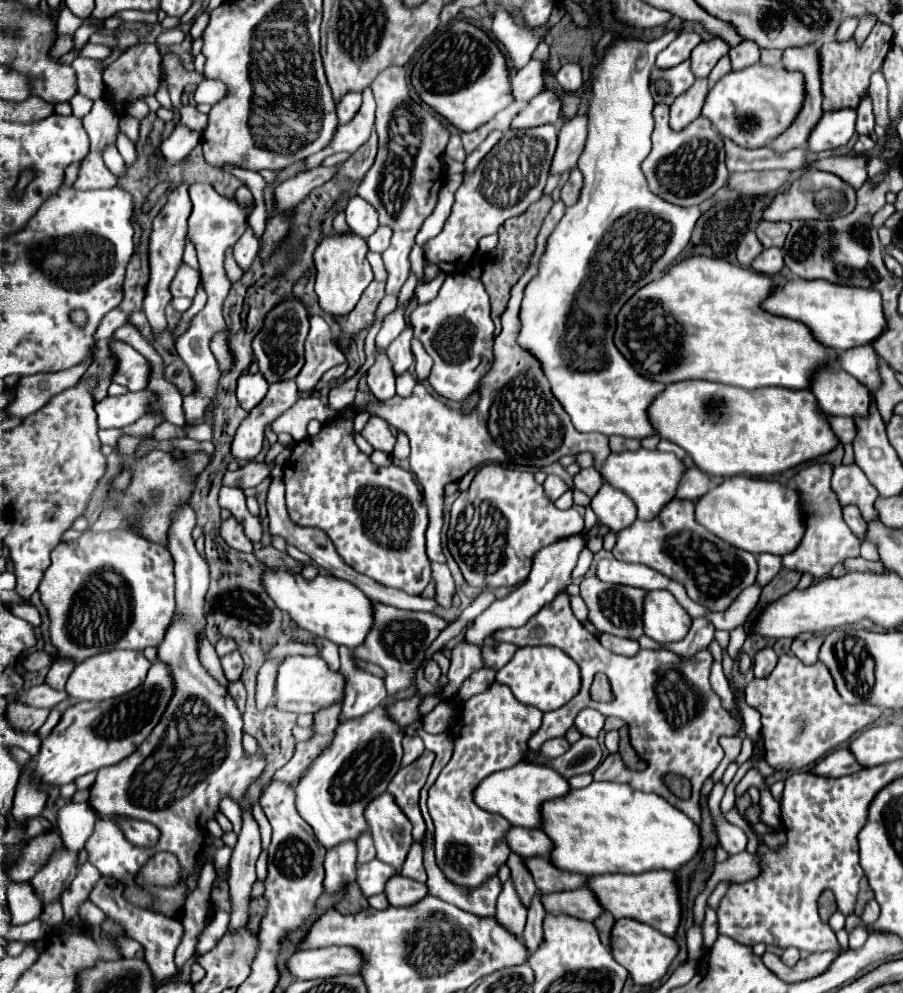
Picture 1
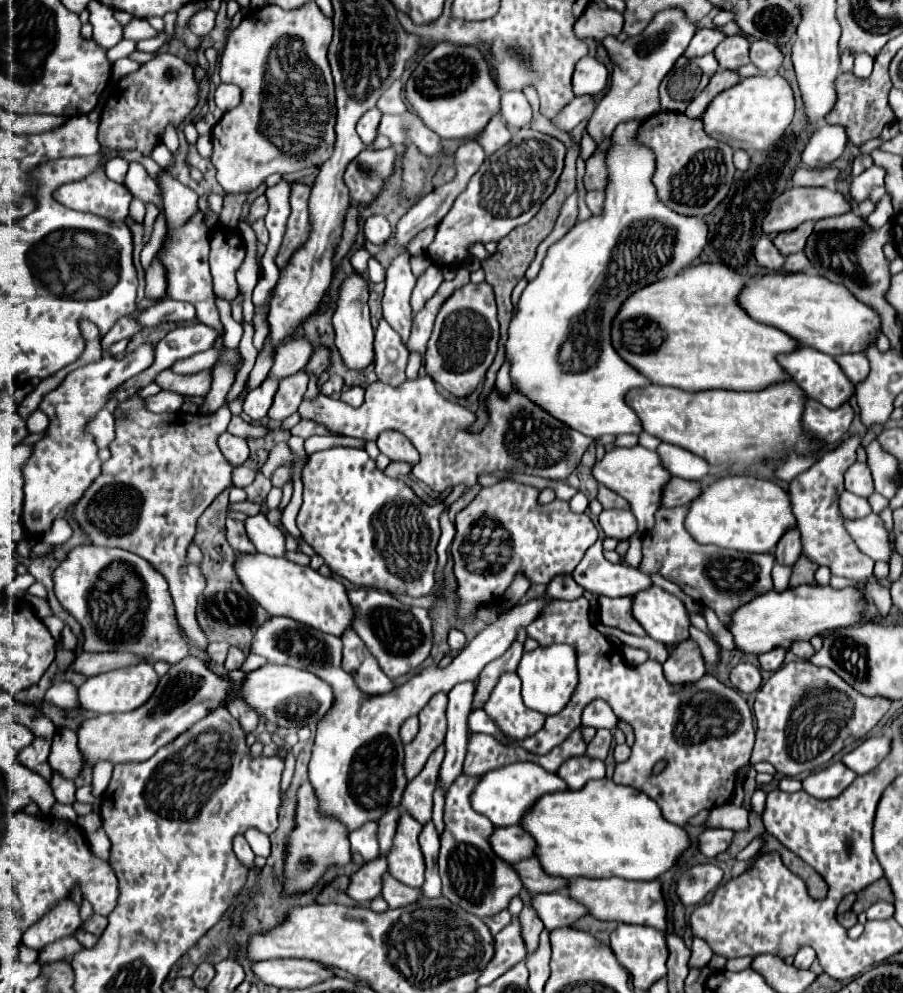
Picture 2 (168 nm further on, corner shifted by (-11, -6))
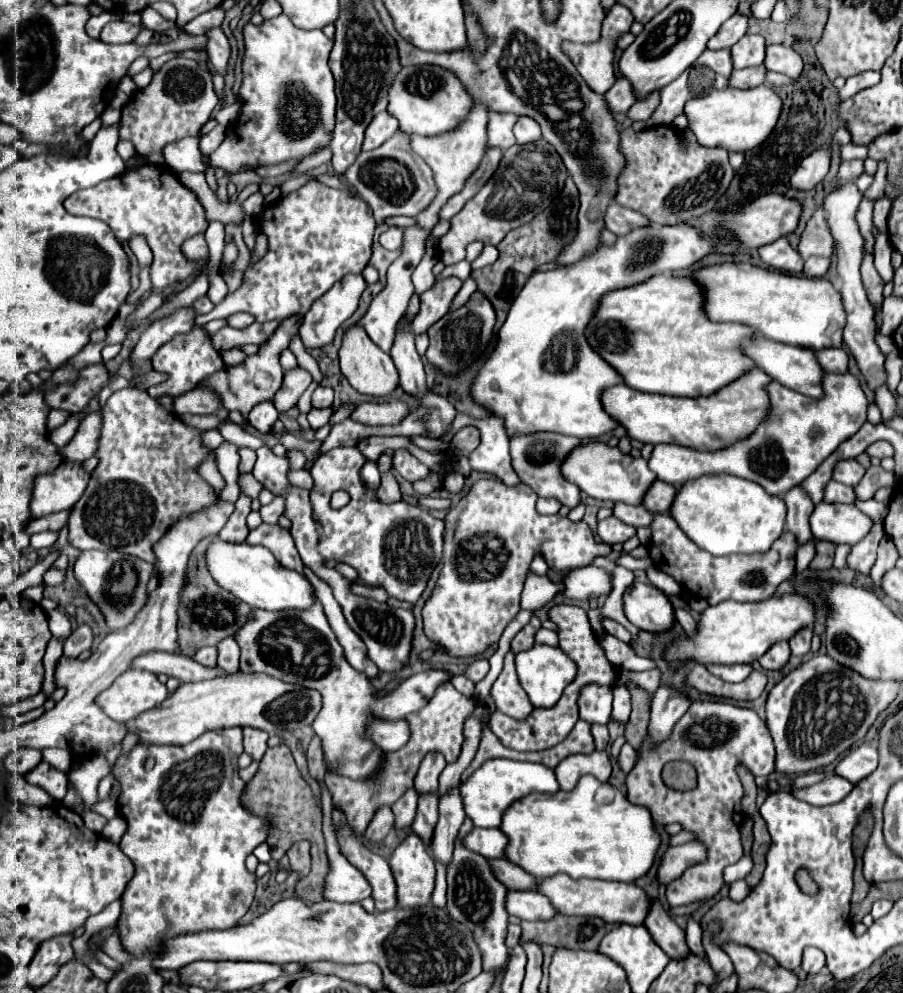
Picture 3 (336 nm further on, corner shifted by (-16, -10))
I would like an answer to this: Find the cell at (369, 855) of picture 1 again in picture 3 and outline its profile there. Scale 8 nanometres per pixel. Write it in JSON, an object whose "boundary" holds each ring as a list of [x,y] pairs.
{"boundary":[[[410,788],[392,804],[392,812],[396,816],[396,828],[412,826],[412,820],[416,814],[416,802],[418,802],[418,792],[414,788]]]}

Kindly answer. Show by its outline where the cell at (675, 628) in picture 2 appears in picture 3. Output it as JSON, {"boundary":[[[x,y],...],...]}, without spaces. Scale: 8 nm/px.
{"boundary":[[[634,582],[624,594],[624,614],[646,632],[664,632],[674,624],[674,608],[668,596],[652,584]]]}

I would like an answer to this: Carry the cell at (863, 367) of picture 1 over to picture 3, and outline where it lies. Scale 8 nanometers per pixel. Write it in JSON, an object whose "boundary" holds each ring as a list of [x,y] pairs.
{"boundary":[[[822,348],[814,352],[816,360],[820,362],[824,372],[846,372],[848,370],[848,354],[844,348]]]}

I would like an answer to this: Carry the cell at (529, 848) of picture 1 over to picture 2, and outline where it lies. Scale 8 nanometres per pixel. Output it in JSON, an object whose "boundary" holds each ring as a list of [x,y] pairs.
{"boundary":[[[521,826],[495,828],[491,834],[491,846],[499,858],[511,864],[535,856],[535,840]]]}

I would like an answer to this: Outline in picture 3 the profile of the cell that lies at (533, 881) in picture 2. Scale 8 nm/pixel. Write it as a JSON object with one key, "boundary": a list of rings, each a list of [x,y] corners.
{"boundary":[[[496,858],[496,860],[488,860],[488,862],[490,862],[490,868],[492,868],[494,876],[508,890],[532,890],[538,884],[538,880],[534,876],[524,872],[520,866],[510,864],[506,858]]]}

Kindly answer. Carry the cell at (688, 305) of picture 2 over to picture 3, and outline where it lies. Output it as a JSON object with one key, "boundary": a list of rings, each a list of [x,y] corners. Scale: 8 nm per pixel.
{"boundary":[[[658,274],[636,286],[606,292],[584,334],[592,350],[620,374],[626,386],[668,396],[710,396],[716,388],[722,388],[728,380],[736,380],[740,372],[754,366],[752,360],[740,352],[740,346],[754,336],[754,330],[736,322],[710,322],[702,314],[702,300],[700,286],[692,278]]]}

